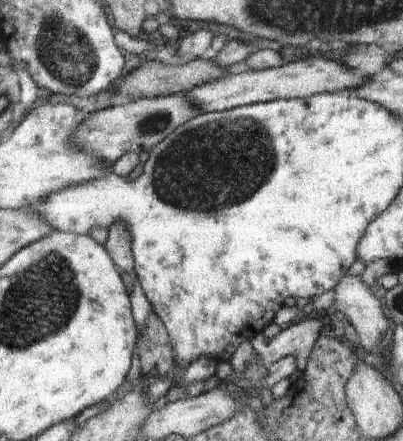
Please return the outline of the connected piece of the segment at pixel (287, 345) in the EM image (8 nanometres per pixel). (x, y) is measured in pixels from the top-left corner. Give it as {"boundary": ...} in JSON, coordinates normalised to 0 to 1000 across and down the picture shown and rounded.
{"boundary":[[[769,721],[710,741],[665,773],[645,769],[635,787],[650,821],[667,828],[710,807],[725,807],[739,837],[752,841],[801,737],[799,726]]]}

